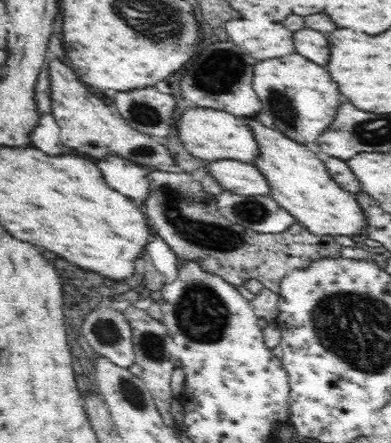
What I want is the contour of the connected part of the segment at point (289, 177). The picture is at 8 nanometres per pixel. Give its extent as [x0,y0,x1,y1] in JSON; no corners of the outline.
[244,118,366,237]

